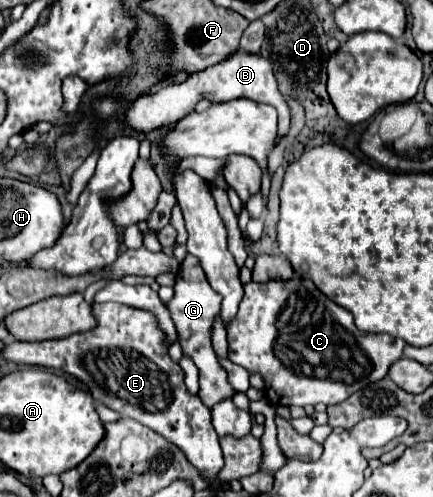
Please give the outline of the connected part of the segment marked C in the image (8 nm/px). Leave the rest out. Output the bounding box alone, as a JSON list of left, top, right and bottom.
[226,277,406,407]

